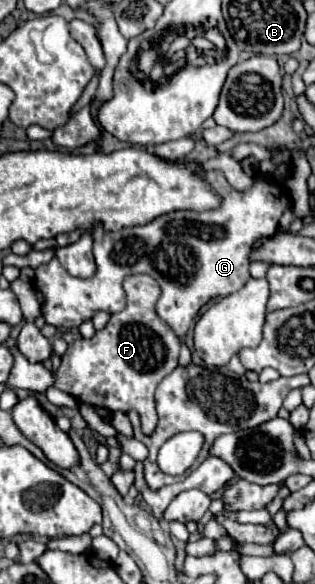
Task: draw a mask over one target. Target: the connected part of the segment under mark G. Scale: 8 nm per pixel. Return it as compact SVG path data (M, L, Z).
M206 171L200 175L206 179L210 189L222 199L218 209L200 211L200 213L196 213L196 211L172 211L172 213L156 217L154 221L150 221L146 225L122 229L118 233L108 233L102 229L102 225L96 225L92 229L92 237L96 243L96 265L98 265L98 269L90 279L78 279L78 277L68 275L56 257L50 263L40 265L36 269L34 281L36 281L36 287L46 295L46 303L42 307L46 323L50 323L58 329L70 329L70 327L80 327L86 319L92 319L94 313L98 313L98 311L106 311L110 315L122 311L126 307L126 293L122 289L122 279L126 275L132 275L132 273L146 273L146 275L154 277L162 287L162 295L158 299L158 309L156 309L158 317L178 337L184 337L202 305L206 305L214 297L228 297L234 291L238 291L250 279L248 255L250 255L252 243L256 239L270 237L278 231L278 219L290 207L290 197L286 193L286 187L282 187L280 183L276 183L272 179L266 179L266 175L262 175L260 171L256 171L252 187L246 191L232 189L222 171Z

